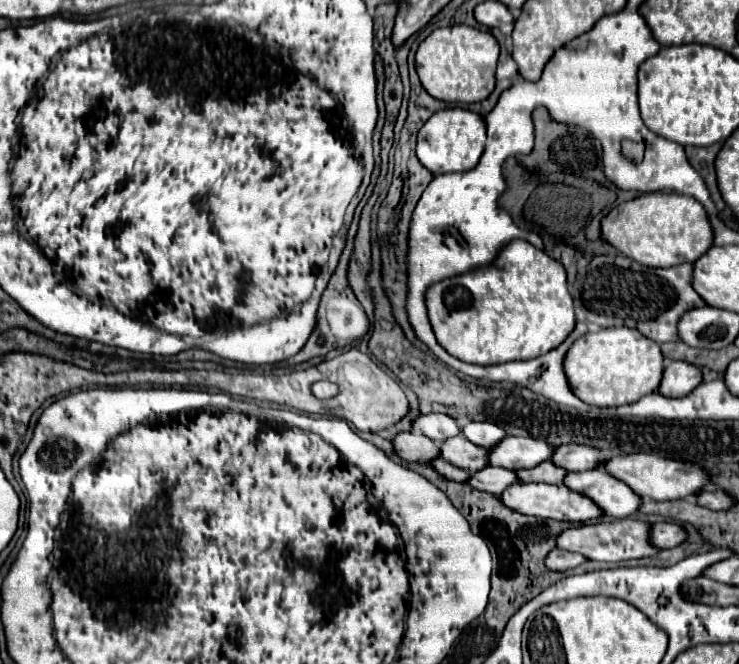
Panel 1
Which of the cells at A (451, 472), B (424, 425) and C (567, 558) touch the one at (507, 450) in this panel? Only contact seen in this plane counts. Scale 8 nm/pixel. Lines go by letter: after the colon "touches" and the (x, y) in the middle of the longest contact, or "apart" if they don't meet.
A: apart
B: apart
C: apart

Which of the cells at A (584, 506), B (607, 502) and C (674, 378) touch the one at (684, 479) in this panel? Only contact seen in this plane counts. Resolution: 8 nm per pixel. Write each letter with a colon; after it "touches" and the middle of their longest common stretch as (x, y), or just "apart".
A: apart
B: touches (622, 482)
C: apart

